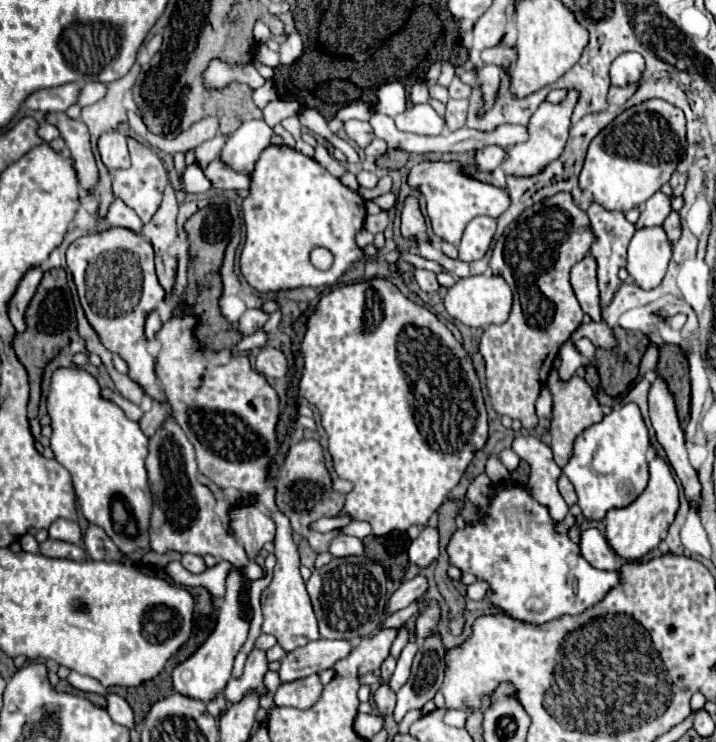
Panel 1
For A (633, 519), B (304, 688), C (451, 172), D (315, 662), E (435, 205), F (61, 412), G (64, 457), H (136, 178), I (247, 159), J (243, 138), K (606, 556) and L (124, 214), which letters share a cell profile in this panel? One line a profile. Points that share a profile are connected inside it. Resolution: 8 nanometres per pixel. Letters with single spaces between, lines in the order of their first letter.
A
B
C E
D
F G
H
I J
K
L

